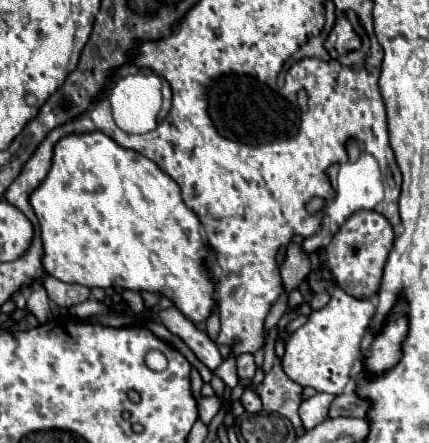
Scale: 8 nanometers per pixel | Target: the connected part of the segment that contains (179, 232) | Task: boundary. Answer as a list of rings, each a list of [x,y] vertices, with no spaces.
[[[101,131],[67,135],[55,145],[53,165],[45,181],[33,191],[31,205],[39,219],[45,247],[43,267],[47,275],[63,283],[93,287],[121,287],[129,291],[161,293],[191,321],[207,321],[215,311],[215,283],[205,259],[209,247],[201,235],[201,223],[185,207],[179,187],[145,155],[117,145]]]

